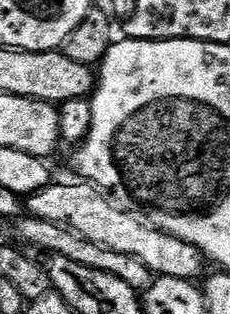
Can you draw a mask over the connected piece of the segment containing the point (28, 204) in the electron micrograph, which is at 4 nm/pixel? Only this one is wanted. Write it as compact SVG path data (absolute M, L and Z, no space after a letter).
M52 182L41 191L26 197L25 208L30 215L45 222L57 222L71 228L77 234L97 242L97 246L117 250L121 254L135 256L155 276L168 276L194 281L195 275L205 265L205 257L197 246L181 238L173 238L157 226L143 224L144 217L120 206L110 195L104 194L90 182L58 184Z

